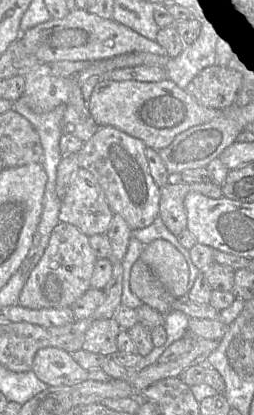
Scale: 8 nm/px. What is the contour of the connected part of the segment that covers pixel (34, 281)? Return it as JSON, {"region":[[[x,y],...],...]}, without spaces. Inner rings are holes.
{"region":[[[58,224],[20,293],[18,305],[33,310],[71,307],[91,288],[90,280],[95,264],[89,241],[72,227]]]}

